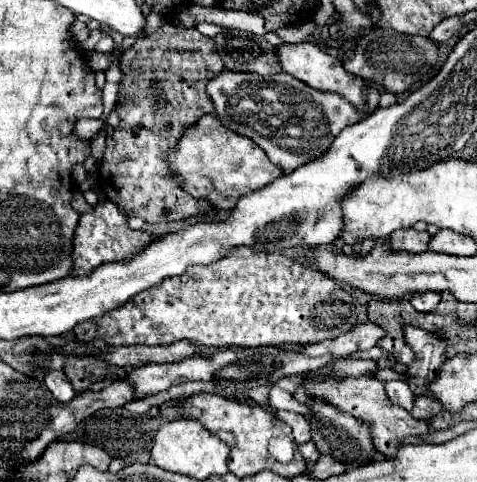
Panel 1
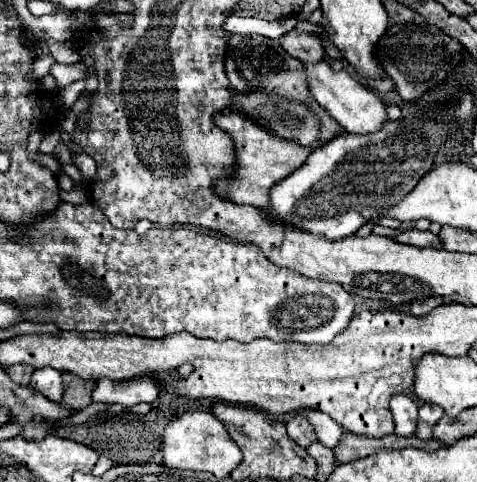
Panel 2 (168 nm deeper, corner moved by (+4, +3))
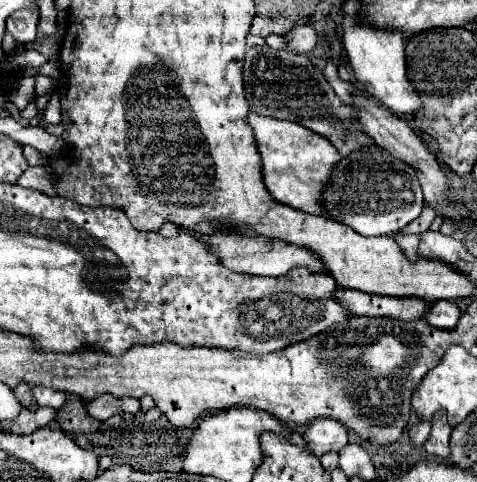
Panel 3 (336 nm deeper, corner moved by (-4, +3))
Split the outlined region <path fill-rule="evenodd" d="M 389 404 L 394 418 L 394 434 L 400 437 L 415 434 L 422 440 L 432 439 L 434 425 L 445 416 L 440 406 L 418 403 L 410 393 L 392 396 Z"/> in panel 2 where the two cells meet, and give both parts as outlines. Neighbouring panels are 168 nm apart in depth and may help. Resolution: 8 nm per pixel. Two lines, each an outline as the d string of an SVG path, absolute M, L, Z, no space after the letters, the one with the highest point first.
M396 394L391 397L390 410L392 410L395 435L409 437L414 435L418 422L418 401L410 394Z
M418 403L418 422L415 432L416 437L422 440L433 438L433 428L442 416L445 416L445 411L430 403Z

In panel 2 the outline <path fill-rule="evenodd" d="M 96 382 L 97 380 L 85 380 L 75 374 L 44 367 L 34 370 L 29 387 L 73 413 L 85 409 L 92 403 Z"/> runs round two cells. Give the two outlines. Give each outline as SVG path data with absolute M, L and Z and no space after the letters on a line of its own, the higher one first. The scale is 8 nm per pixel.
M52 367L34 370L29 387L33 391L41 393L43 397L53 401L53 403L59 403L64 394L62 374Z
M61 372L64 394L59 401L69 412L78 412L92 403L92 393L97 380L85 380L75 374Z

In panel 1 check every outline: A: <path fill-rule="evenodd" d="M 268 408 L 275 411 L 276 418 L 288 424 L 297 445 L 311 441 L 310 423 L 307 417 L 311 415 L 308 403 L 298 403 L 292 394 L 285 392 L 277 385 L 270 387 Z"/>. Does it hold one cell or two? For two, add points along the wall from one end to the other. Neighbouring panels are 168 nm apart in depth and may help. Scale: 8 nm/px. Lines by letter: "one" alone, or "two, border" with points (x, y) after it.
A: two, border (275, 411), (286, 409), (296, 411), (306, 417)

